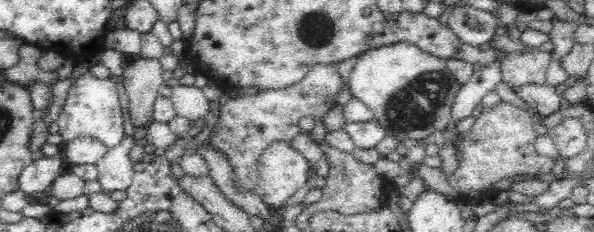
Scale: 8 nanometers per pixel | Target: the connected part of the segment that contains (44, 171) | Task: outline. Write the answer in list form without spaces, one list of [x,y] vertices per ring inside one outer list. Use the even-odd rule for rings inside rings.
[[[55,155],[51,158],[44,158],[25,165],[18,175],[18,190],[26,195],[40,193],[60,175],[62,171],[62,159]]]

